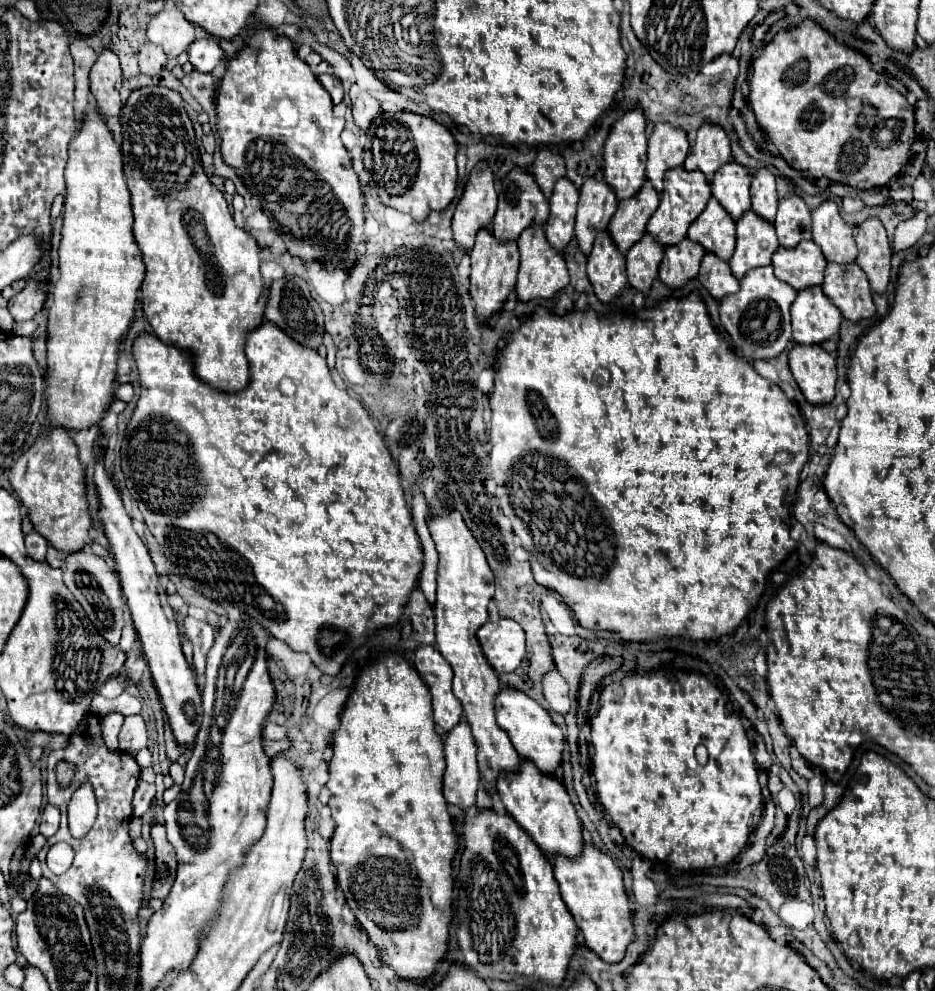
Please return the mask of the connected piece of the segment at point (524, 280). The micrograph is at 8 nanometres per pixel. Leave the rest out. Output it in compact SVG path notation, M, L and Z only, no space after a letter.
M530 226L522 236L518 238L518 250L520 250L520 270L518 270L518 282L516 282L516 296L520 302L530 302L534 298L550 300L558 290L568 286L568 270L566 262L560 252L554 252L548 240L544 238L544 228Z

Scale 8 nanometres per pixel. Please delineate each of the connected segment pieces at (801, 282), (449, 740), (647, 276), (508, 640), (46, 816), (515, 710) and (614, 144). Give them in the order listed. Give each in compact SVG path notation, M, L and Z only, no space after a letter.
M804 240L796 248L780 248L772 256L772 268L778 280L790 284L796 292L802 292L810 286L822 286L826 258L822 250L812 242Z
M460 722L456 730L444 738L446 772L442 778L442 792L448 804L468 810L476 804L476 792L480 786L480 774L476 764L476 742L466 722Z
M644 234L644 238L636 242L626 254L630 286L646 296L652 288L652 282L658 276L662 256L664 256L664 248L650 234Z
M502 618L498 622L486 622L476 638L488 660L488 664L498 672L514 672L524 658L526 640L524 630L518 622Z
M46 806L44 812L42 812L42 820L40 820L40 834L50 838L58 832L58 826L60 826L60 810L56 806Z
M502 688L500 694L496 696L496 720L498 720L498 726L508 732L508 736L522 760L534 762L536 768L544 776L556 776L556 770L562 764L564 732L552 722L550 714L536 700L528 698L526 694L522 694L518 690Z
M640 108L626 112L610 130L604 146L604 180L616 192L618 202L632 198L646 182L646 120Z

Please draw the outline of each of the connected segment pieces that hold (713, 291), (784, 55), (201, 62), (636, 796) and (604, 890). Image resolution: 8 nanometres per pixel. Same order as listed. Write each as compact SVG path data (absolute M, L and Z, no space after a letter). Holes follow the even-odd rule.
M712 254L704 256L698 280L702 282L702 286L710 292L710 296L714 300L722 300L724 296L736 294L736 290L738 290L738 280L732 276L728 262L724 262Z
M804 20L798 28L790 28L790 30L782 30L778 32L772 42L766 44L766 48L762 50L762 54L758 58L754 58L752 62L752 80L750 80L750 96L748 96L748 104L758 120L760 130L774 142L774 146L778 148L780 156L788 162L788 166L808 172L814 180L818 178L828 178L830 182L838 182L850 188L860 188L860 190L874 190L874 188L884 188L888 186L890 178L898 176L900 170L908 164L908 148L910 144L916 140L916 120L914 120L914 106L908 104L908 100L892 86L888 86L886 76L882 72L874 72L872 70L872 62L858 54L852 48L846 48L842 44L838 44L824 28L820 28L818 24L814 24L812 20Z
M210 38L192 42L188 52L190 52L190 62L198 72L212 72L220 64L220 60L224 60L224 50L216 40Z
M661 670L648 671L640 675L637 671L634 675L626 676L620 682L612 682L602 688L600 702L598 702L598 714L592 718L592 746L594 746L594 776L598 786L598 800L602 802L608 818L614 826L620 828L626 844L640 856L648 860L660 860L670 862L676 870L681 872L709 871L714 866L725 868L730 862L738 858L738 854L746 848L748 836L756 828L756 820L762 818L762 792L758 784L758 768L754 762L752 746L746 736L746 730L742 726L740 716L732 710L729 696L720 692L714 683L705 675L699 672L680 671L676 674L669 674ZM698 744L706 744L710 752L710 762L706 766L700 766L696 762L694 750Z
M586 844L584 854L580 854L576 862L568 862L568 858L554 858L554 876L560 884L562 900L566 902L580 932L584 934L586 946L608 964L620 962L628 944L634 940L632 910L628 904L622 870L610 856L600 852L596 846Z

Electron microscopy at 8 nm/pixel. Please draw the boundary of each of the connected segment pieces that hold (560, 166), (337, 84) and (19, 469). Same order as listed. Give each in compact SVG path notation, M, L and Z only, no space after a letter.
M540 150L534 164L532 164L532 176L546 198L552 196L552 188L556 180L560 180L566 174L564 158L560 154L552 154L550 150Z
M322 74L322 76L318 76L318 80L320 80L320 84L330 92L334 104L340 104L342 98L344 98L344 88L342 88L340 78L334 76L334 74Z
M62 428L40 432L36 442L22 452L10 470L10 482L20 502L28 506L28 518L34 528L56 548L66 554L78 552L92 544L90 528L92 518L86 500L84 466L78 460L78 448L74 440Z

